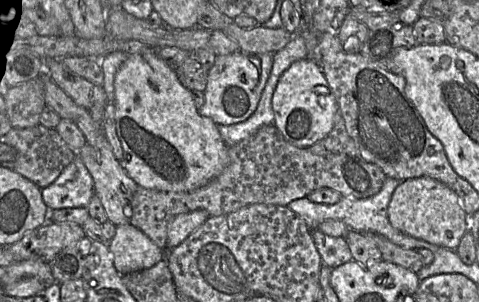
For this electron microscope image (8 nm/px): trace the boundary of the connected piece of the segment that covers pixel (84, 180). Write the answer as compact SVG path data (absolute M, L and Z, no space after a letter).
M76 154L57 179L41 189L42 199L49 210L87 208L94 196L94 183L86 166Z

